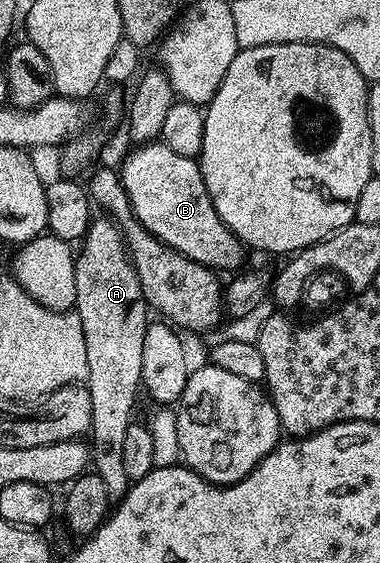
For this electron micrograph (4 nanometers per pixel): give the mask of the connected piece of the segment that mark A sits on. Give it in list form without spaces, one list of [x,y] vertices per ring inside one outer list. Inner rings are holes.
[[[92,218],[81,246],[83,252],[74,256],[76,291],[73,310],[81,317],[81,329],[85,333],[85,386],[91,406],[90,462],[94,474],[105,481],[111,500],[118,501],[129,486],[121,444],[133,422],[134,415],[131,414],[135,411],[135,398],[139,393],[141,395],[141,355],[149,324],[149,308],[135,266],[131,264],[127,242],[114,219]]]

